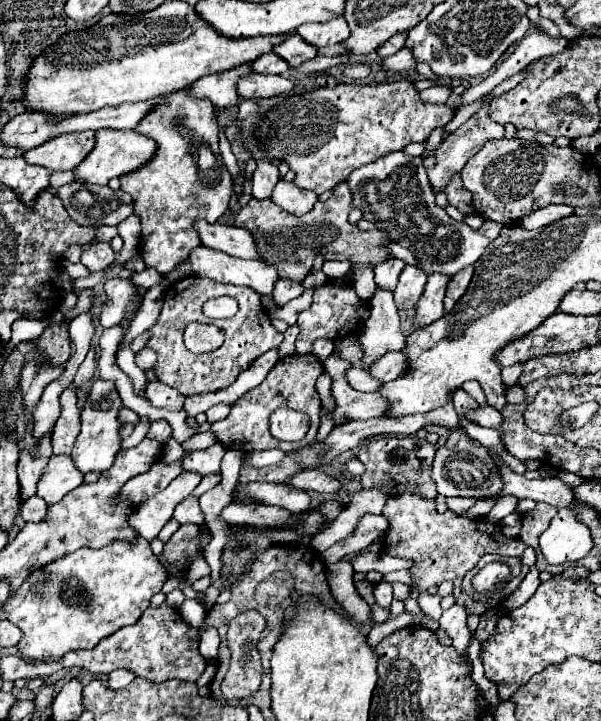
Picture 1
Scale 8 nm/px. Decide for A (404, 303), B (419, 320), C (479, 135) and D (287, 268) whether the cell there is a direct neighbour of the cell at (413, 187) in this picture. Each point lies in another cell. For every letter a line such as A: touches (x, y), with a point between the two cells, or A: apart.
A: touches (422, 269)
B: touches (439, 273)
C: touches (427, 175)
D: touches (350, 194)

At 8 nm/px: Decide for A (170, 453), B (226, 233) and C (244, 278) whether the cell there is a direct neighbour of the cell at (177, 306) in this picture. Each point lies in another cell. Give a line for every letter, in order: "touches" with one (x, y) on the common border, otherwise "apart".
A: apart
B: apart
C: touches (227, 283)

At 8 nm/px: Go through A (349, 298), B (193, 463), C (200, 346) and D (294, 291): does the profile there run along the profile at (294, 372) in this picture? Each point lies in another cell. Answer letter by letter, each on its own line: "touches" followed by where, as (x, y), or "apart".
A: touches (302, 353)
B: touches (222, 444)
C: apart
D: apart

